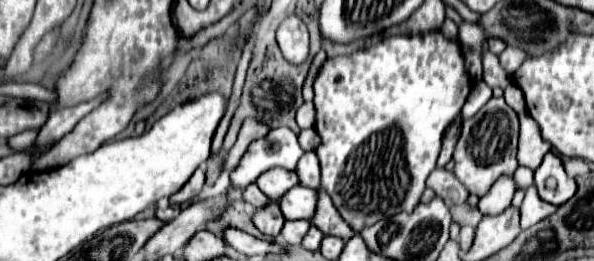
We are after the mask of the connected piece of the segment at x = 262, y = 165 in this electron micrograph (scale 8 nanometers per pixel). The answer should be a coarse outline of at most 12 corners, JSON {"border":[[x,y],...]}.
{"border":[[291,129],[253,141],[231,185],[247,187],[273,167],[295,171],[305,151]]}

